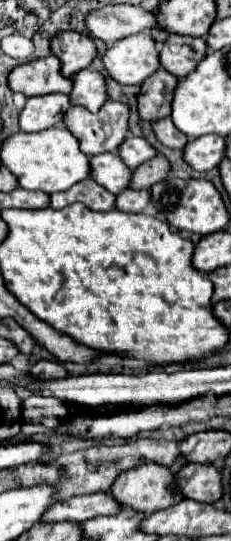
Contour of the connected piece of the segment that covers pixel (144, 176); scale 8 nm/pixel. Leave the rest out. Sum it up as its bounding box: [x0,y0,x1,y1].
[130,155,170,189]

